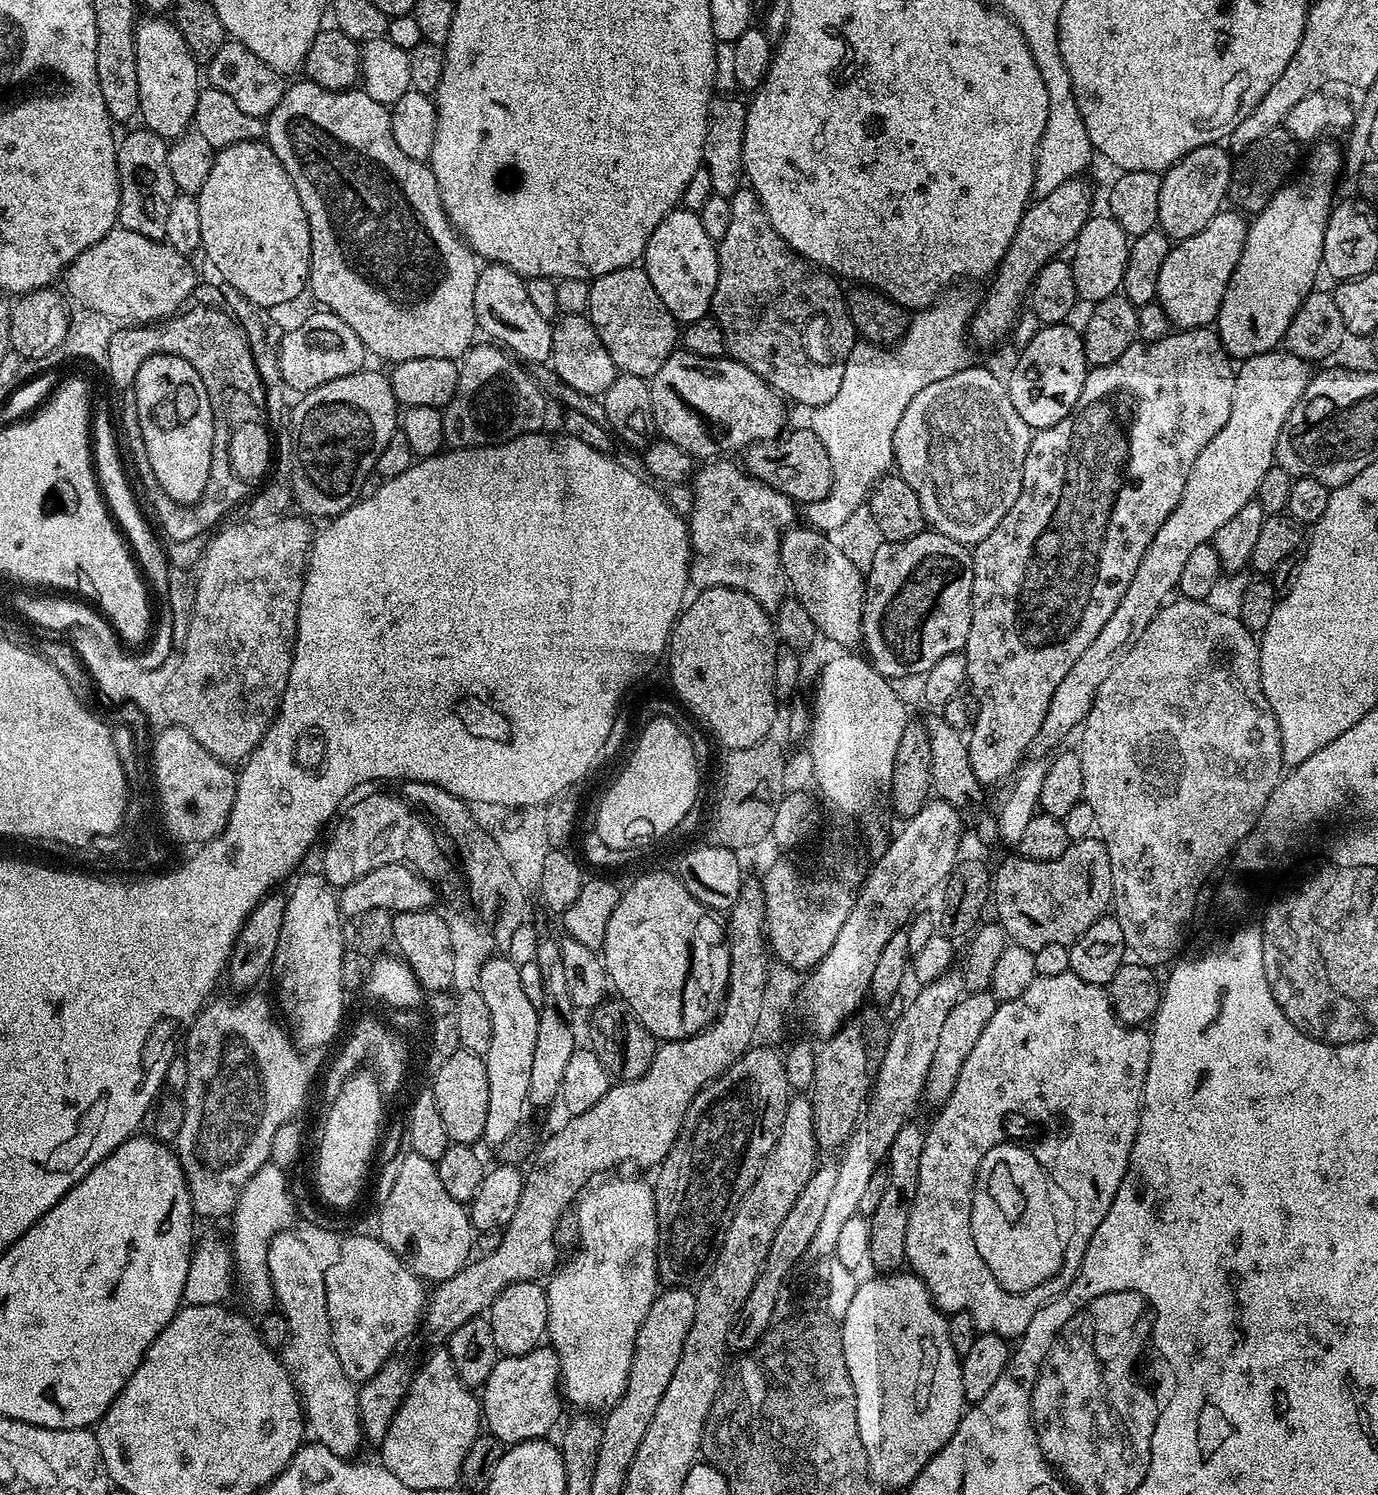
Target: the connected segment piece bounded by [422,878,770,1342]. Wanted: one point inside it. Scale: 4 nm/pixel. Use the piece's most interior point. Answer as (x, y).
(640, 1119)

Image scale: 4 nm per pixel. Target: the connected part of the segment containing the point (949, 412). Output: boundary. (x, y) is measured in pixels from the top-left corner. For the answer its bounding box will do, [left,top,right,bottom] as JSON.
[892,366,1034,546]

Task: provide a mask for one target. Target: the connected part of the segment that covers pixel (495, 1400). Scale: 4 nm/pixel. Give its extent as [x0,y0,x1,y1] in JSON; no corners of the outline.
[482,1346,561,1446]

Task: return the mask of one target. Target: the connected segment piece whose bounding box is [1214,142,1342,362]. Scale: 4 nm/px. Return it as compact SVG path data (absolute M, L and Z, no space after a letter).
M1320 142L1315 145L1312 157L1305 159L1304 173L1297 184L1285 182L1272 195L1270 202L1260 212L1251 217L1248 226L1248 237L1244 243L1242 254L1238 258L1238 266L1234 266L1234 274L1226 286L1226 294L1222 298L1220 312L1214 321L1214 330L1229 356L1243 362L1249 356L1257 356L1281 347L1286 330L1302 302L1309 292L1313 291L1316 275L1321 275L1324 259L1322 246L1326 238L1328 216L1334 207L1332 191L1336 188L1336 175L1342 172L1342 156L1335 148L1335 143Z

